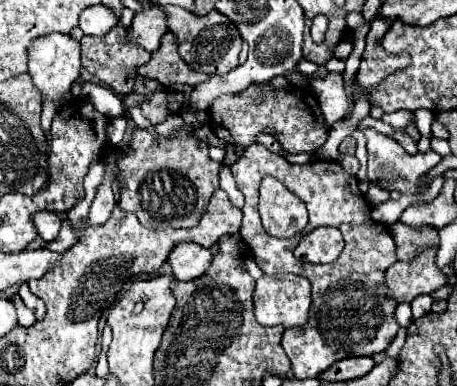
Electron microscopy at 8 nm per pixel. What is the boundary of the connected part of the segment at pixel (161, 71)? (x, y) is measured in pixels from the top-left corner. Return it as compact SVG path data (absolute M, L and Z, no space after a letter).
M167 31L161 37L161 47L151 53L151 61L141 65L137 69L137 75L141 77L151 77L157 79L161 85L171 87L171 85L197 85L199 81L207 81L212 75L197 73L193 71L177 51L177 37Z

